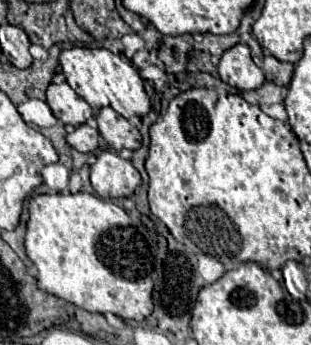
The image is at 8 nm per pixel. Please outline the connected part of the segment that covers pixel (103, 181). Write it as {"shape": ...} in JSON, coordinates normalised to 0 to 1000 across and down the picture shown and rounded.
{"shape":[[[328,438],[289,490],[289,525],[302,554],[334,577],[418,571],[457,530],[437,484],[392,461],[373,438]]]}

